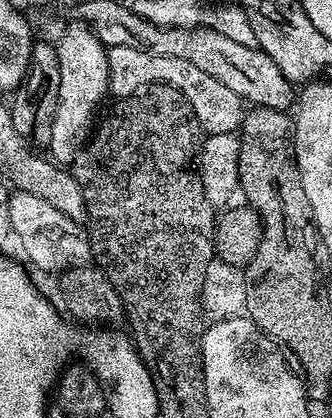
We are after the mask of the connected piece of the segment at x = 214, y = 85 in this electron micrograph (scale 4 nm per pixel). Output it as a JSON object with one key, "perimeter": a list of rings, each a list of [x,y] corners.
{"perimeter":[[[108,47],[107,60],[109,61],[108,92],[116,100],[128,99],[148,85],[166,85],[168,88],[180,91],[193,105],[193,113],[197,117],[200,128],[207,135],[217,133],[235,133],[243,126],[245,102],[237,93],[221,81],[211,77],[202,69],[182,60],[181,57],[154,55],[141,48]]]}

